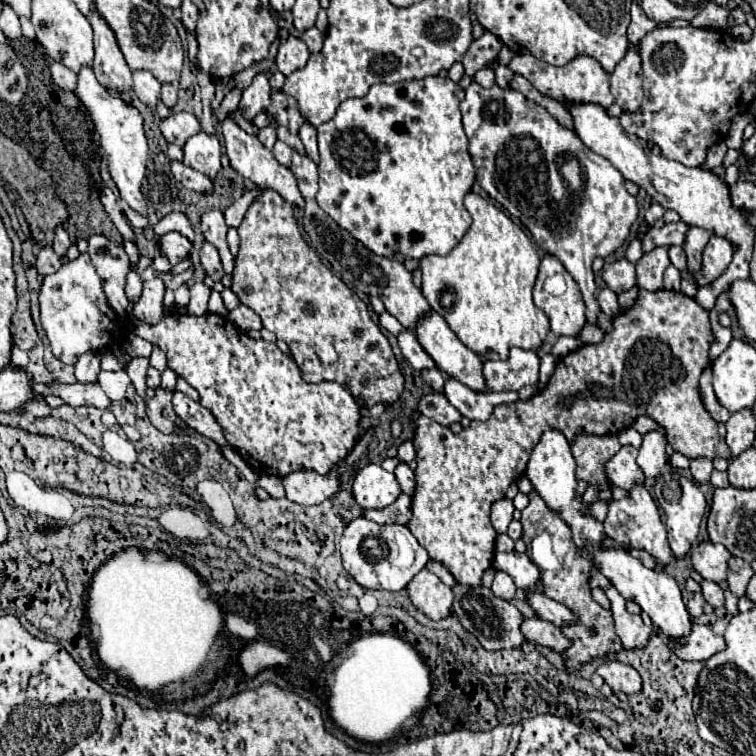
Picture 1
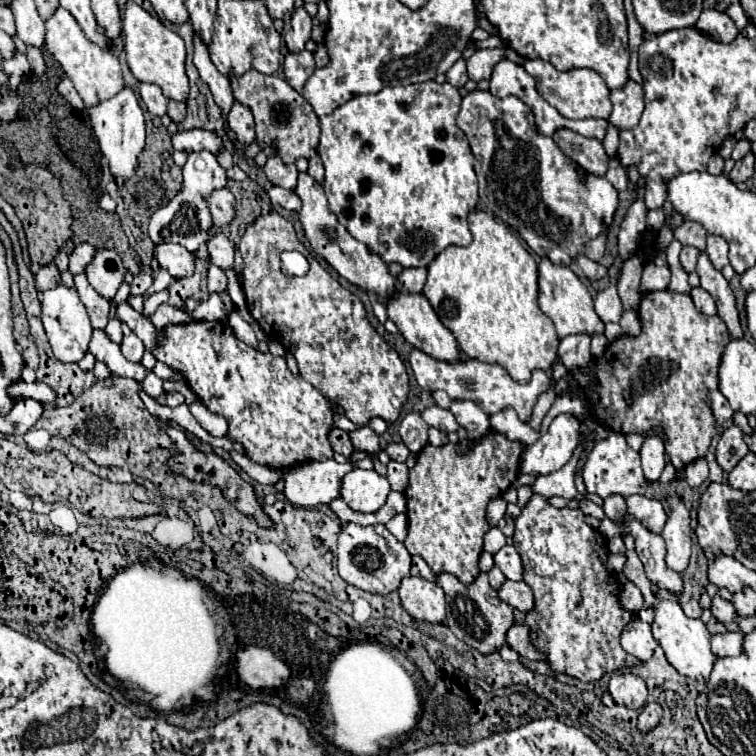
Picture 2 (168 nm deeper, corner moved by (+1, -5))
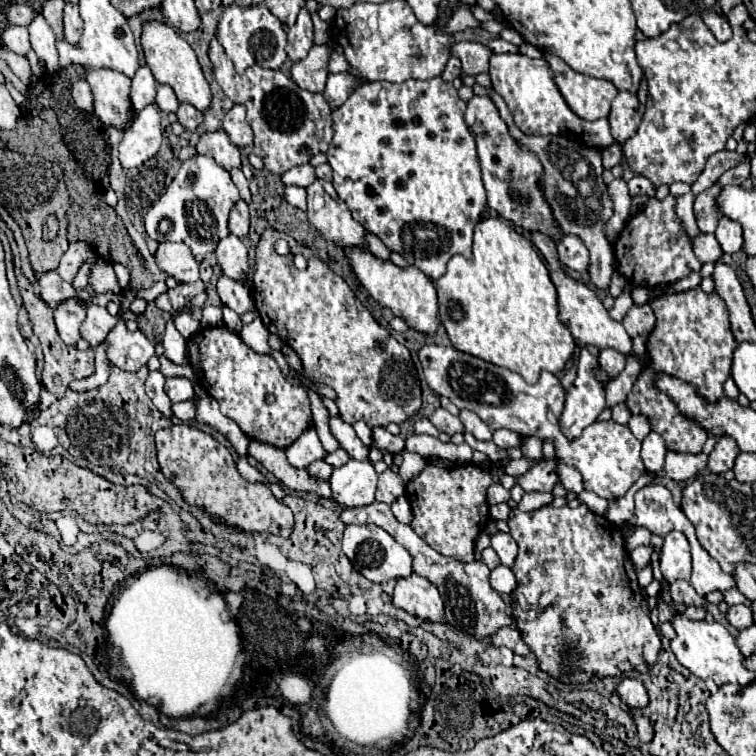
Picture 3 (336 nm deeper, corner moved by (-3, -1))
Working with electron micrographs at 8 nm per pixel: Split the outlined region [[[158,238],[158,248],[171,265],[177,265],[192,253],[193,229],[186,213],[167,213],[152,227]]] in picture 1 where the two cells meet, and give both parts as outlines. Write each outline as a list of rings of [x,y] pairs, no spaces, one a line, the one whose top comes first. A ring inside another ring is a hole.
[[[183,212],[167,213],[152,228],[157,238],[161,238],[162,235],[170,232],[177,232],[187,237],[189,241],[193,241],[194,227],[191,224],[191,220],[188,219],[187,214]]]
[[[170,232],[158,238],[157,247],[161,254],[165,255],[171,265],[174,266],[190,256],[193,245],[189,239],[181,235],[181,233]]]

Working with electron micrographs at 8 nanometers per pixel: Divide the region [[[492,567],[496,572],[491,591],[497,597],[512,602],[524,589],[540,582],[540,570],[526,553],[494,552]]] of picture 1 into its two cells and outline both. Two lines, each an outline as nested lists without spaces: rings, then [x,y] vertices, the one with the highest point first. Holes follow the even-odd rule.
[[[494,552],[492,567],[507,573],[520,592],[540,582],[540,570],[529,559],[527,552]]]
[[[498,570],[495,572],[490,588],[495,596],[509,602],[512,602],[512,599],[516,598],[520,593],[511,577],[507,573]]]

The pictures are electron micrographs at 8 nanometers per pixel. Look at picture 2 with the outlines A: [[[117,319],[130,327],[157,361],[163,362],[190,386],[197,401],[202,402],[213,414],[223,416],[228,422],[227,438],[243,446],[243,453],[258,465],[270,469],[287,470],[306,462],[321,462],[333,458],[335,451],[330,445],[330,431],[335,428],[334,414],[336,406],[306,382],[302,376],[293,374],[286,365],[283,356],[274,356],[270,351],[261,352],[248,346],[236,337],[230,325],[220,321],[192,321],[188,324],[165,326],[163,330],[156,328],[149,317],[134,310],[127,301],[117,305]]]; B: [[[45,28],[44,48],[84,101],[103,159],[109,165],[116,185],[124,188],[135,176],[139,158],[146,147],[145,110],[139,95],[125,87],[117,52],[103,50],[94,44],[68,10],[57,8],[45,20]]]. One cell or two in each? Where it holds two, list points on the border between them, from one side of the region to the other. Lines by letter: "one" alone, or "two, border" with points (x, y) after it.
A: one
B: two, border (124, 88), (112, 97), (102, 99), (86, 108)

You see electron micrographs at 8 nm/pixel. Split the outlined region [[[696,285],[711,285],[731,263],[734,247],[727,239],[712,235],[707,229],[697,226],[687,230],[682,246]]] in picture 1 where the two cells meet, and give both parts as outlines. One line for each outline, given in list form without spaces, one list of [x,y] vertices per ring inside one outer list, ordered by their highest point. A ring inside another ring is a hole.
[[[697,226],[690,227],[689,230],[687,230],[682,249],[684,249],[684,253],[686,253],[688,271],[692,272],[693,275],[701,269],[703,252],[711,236],[711,232],[708,232],[707,229],[700,229]]]
[[[712,235],[705,246],[701,269],[694,273],[696,285],[704,287],[711,285],[717,277],[720,277],[729,263],[731,263],[734,247],[727,239]]]

